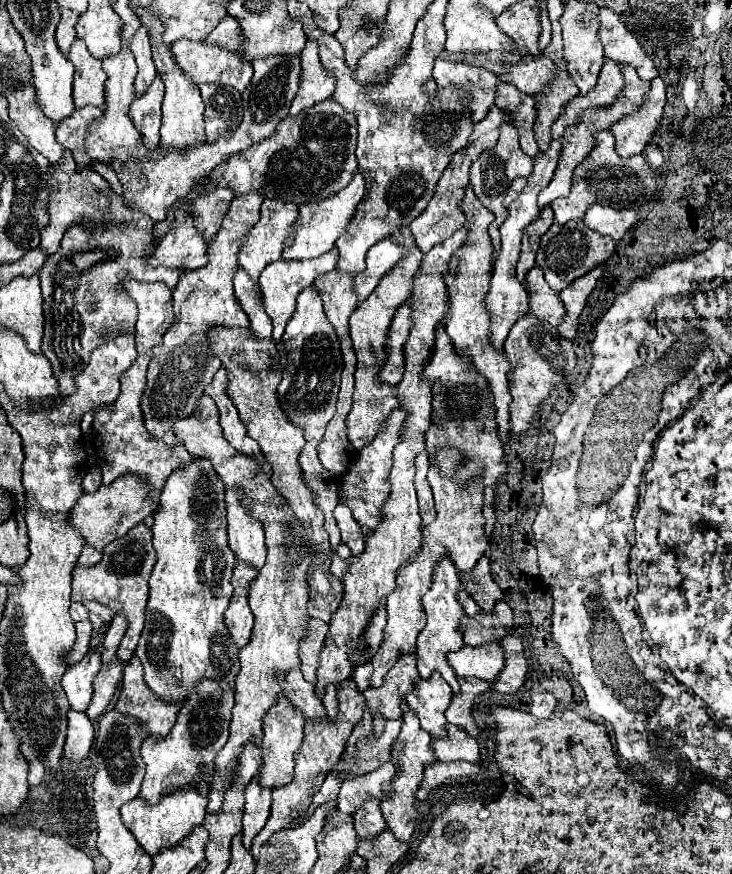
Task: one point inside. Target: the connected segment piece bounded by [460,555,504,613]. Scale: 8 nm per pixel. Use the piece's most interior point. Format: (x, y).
(483, 589)

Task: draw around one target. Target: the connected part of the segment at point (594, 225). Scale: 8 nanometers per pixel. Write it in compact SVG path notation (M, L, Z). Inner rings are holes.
M592 205L584 215L584 223L592 231L598 231L600 235L610 235L616 241L620 241L636 221L638 221L637 209L618 211L604 205Z

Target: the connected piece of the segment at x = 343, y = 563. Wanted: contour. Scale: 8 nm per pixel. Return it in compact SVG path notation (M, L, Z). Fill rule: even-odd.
M336 553L332 555L332 567L330 567L332 575L342 579L348 573L348 567L350 567L350 559L340 559Z

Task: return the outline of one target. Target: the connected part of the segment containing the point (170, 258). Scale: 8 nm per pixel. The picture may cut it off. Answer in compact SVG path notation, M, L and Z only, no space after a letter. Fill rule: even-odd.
M176 209L174 225L162 237L150 265L180 267L186 271L204 267L208 261L208 241L194 227L194 217L182 209Z

